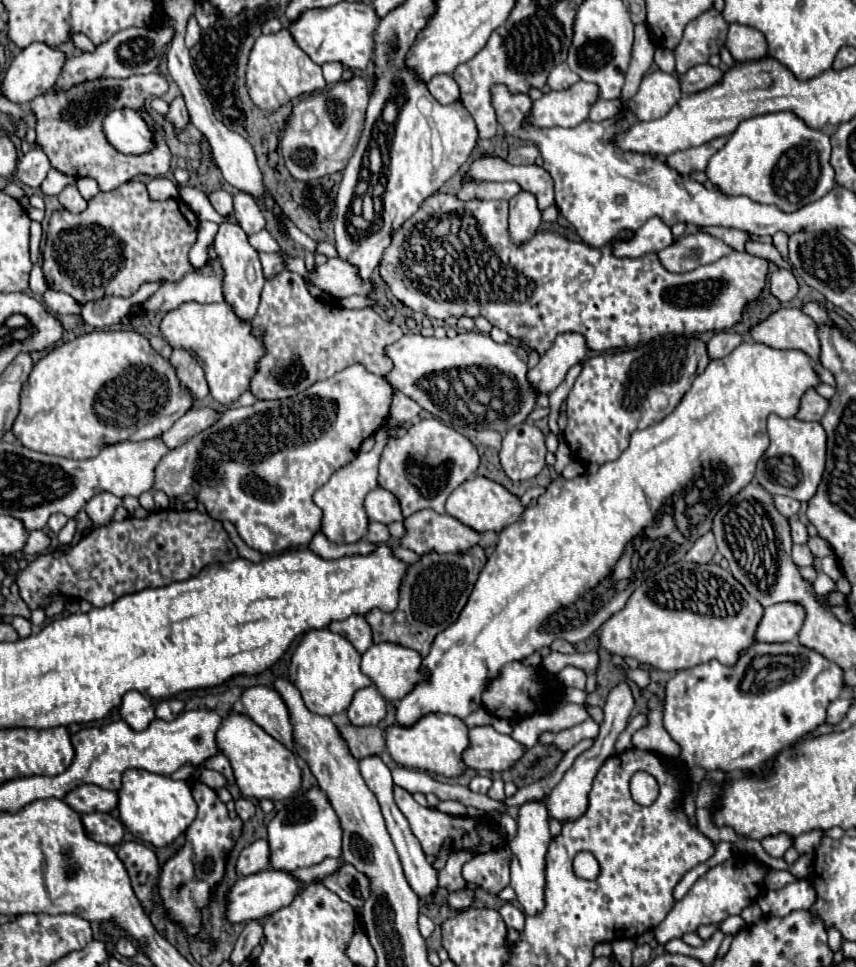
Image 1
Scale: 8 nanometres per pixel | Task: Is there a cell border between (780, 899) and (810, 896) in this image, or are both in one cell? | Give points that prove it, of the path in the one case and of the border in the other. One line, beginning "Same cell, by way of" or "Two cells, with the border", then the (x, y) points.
Same cell, by way of (785, 893), (809, 896)

